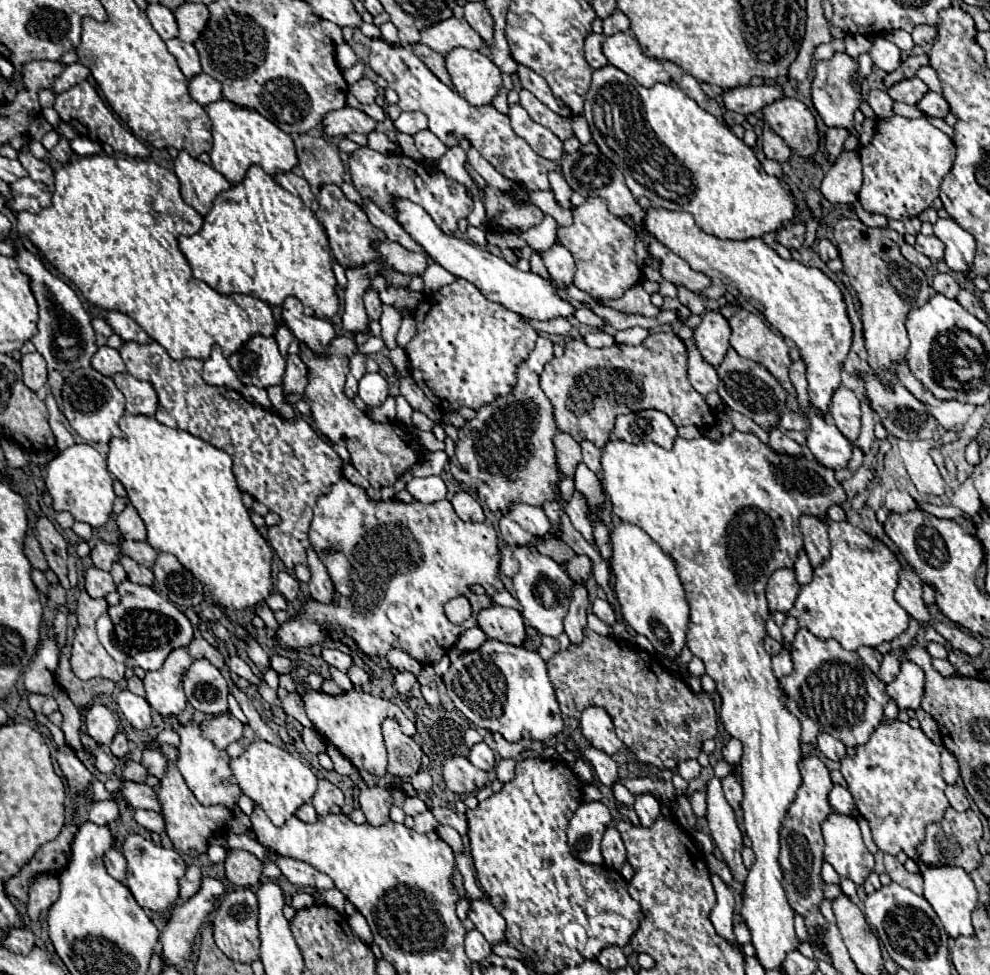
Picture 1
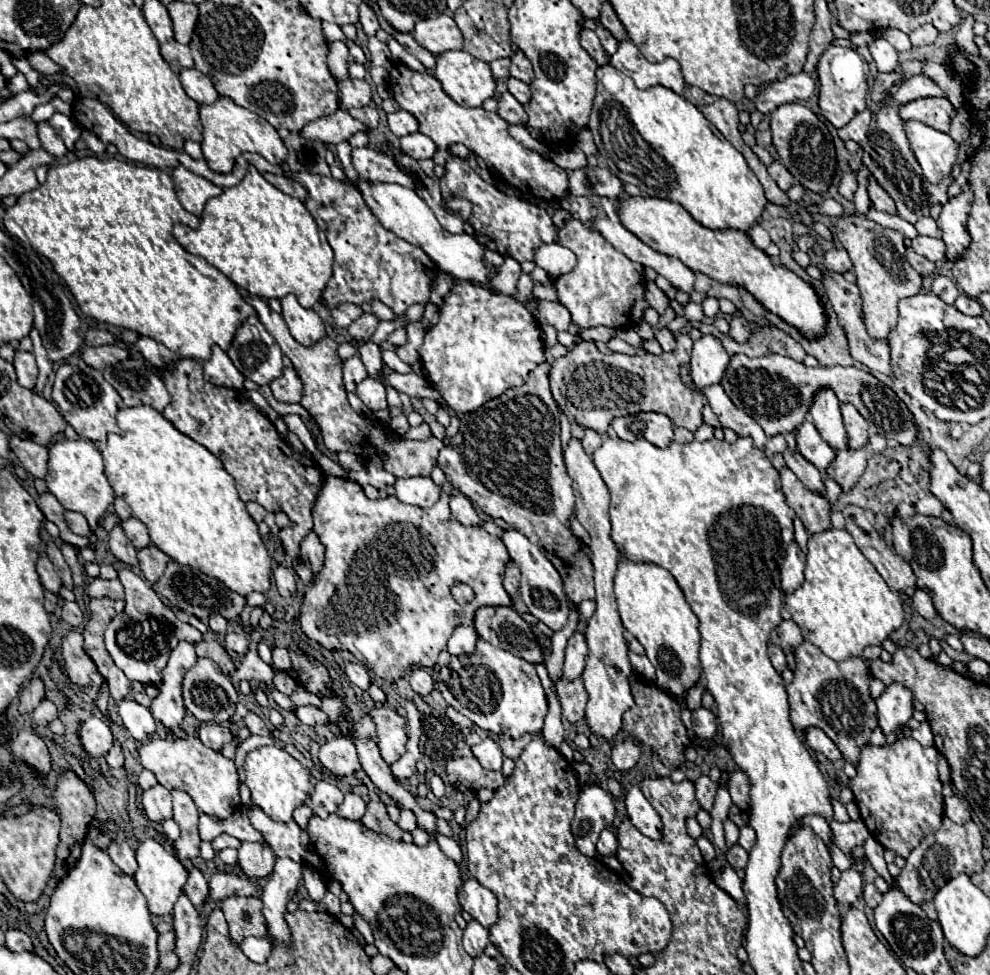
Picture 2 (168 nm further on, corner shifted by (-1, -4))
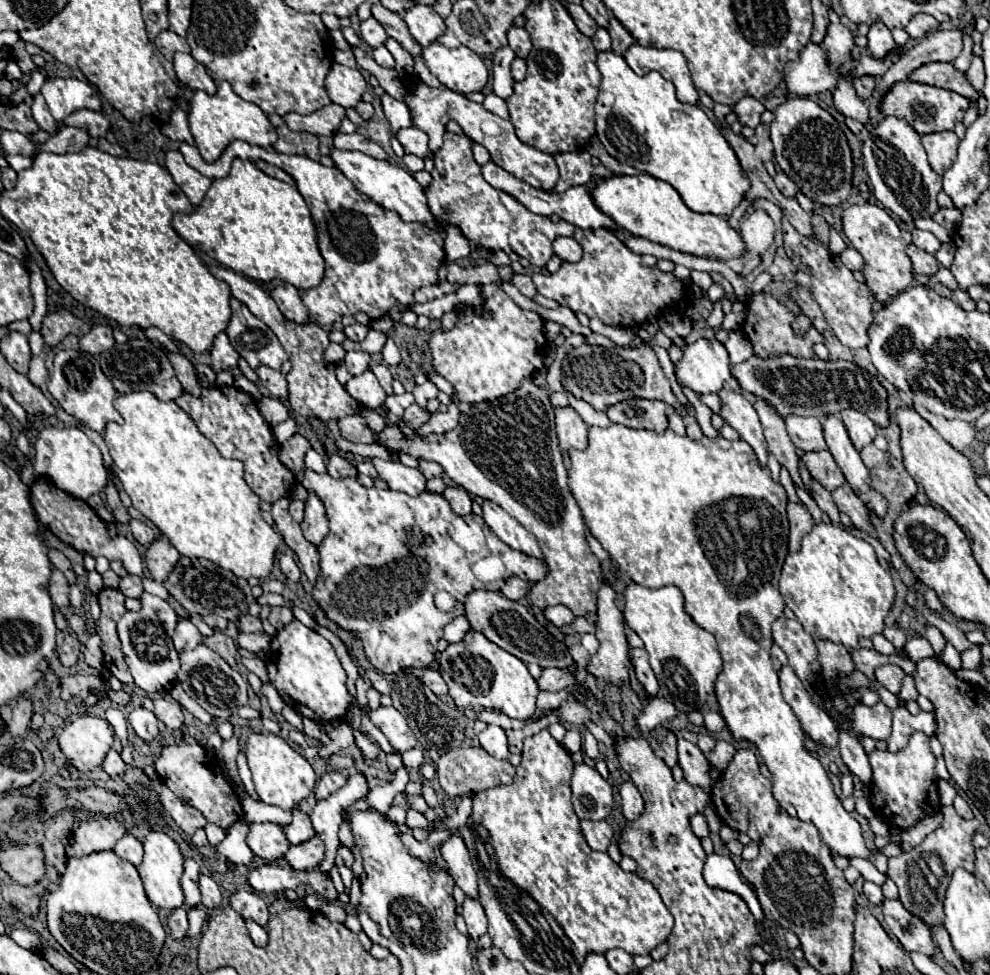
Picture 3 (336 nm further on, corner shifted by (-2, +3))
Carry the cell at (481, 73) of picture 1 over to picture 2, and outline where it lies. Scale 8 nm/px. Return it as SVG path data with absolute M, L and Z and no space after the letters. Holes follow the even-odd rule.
M463 50L439 54L433 74L443 84L443 90L467 108L477 108L495 94L491 66Z

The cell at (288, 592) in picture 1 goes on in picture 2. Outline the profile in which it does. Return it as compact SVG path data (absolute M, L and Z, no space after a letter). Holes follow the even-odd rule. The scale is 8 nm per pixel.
M279 566L279 568L275 570L275 584L277 584L277 590L279 590L279 594L281 594L283 598L291 598L291 596L295 596L295 592L297 592L295 576L293 576L293 572L291 572L289 568Z

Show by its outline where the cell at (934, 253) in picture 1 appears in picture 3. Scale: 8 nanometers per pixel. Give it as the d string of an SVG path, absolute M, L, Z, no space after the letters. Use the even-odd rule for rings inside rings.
M914 229L912 231L912 243L918 247L918 249L924 249L924 251L928 251L928 253L936 253L938 249L940 249L940 241L932 235L932 233L928 233L928 231L920 231L920 229Z

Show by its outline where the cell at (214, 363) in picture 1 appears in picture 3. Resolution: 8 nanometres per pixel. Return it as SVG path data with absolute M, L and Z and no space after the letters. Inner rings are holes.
M218 333L216 339L214 339L214 347L210 351L210 357L212 357L212 369L218 373L218 371L226 371L228 367L236 365L240 355L230 345L226 333Z

